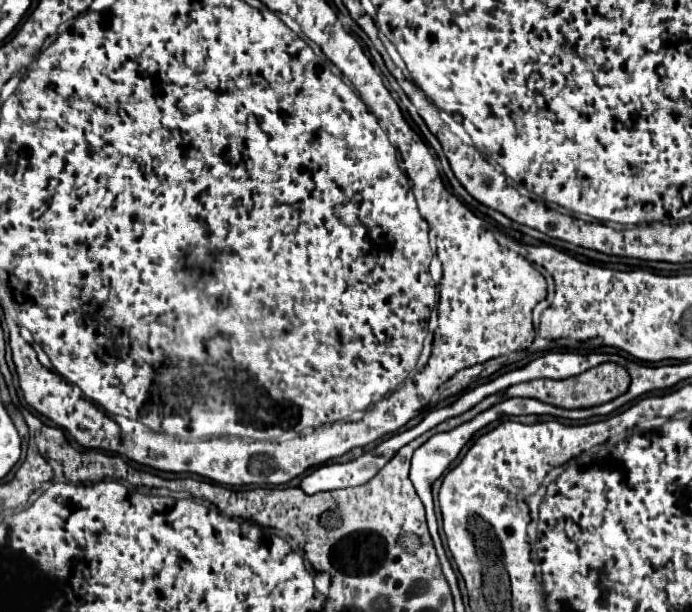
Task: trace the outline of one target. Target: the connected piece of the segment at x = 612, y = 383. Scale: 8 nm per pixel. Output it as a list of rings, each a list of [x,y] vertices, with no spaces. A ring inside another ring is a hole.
[[[605,362],[593,370],[587,370],[585,374],[573,376],[573,378],[565,378],[565,380],[529,380],[529,382],[521,382],[515,386],[509,386],[503,394],[505,398],[535,398],[539,402],[545,404],[553,404],[557,408],[591,408],[591,406],[599,406],[605,404],[621,394],[625,394],[625,390],[629,388],[629,374],[623,366],[613,364],[613,362]]]

